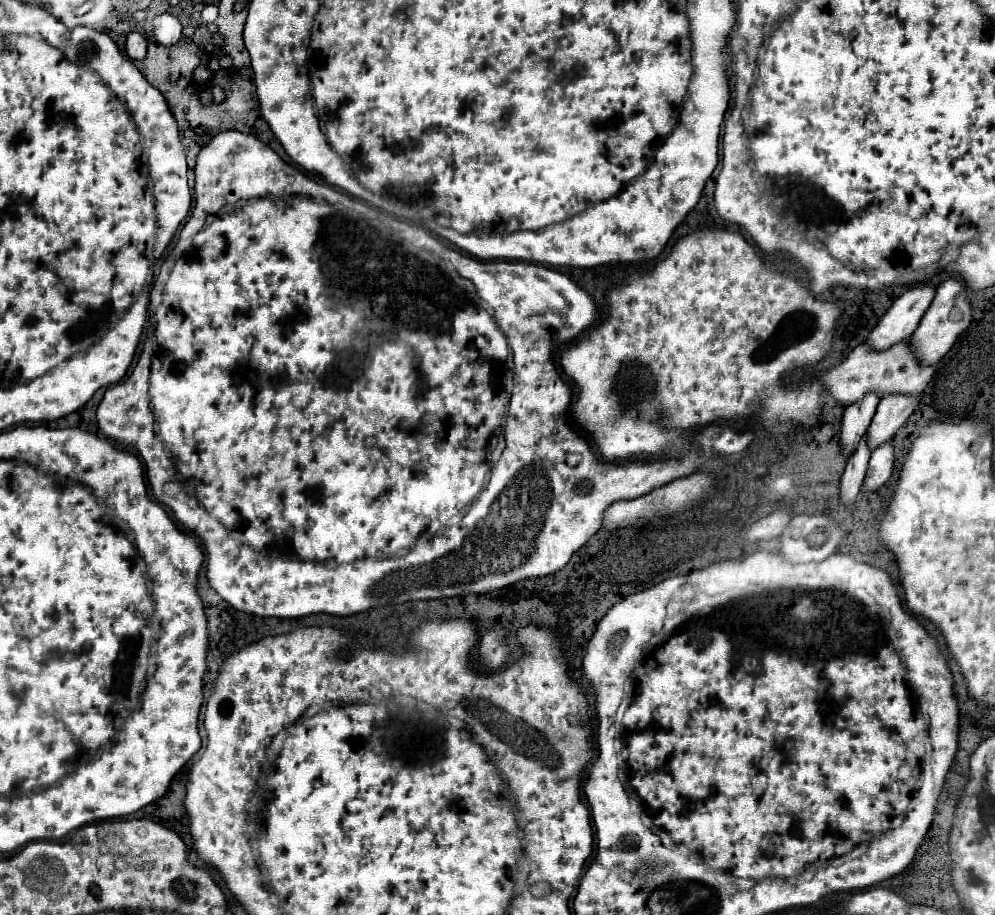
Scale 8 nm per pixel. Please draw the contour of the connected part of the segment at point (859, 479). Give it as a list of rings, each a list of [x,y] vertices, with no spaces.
[[[867,434],[861,438],[857,450],[851,454],[847,468],[841,476],[841,502],[843,504],[853,504],[855,496],[865,480],[865,472],[867,472],[867,464],[869,464],[869,444],[867,444]]]

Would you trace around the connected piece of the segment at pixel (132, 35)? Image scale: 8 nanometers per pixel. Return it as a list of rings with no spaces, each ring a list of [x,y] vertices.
[[[129,32],[127,34],[127,46],[125,52],[131,60],[141,60],[147,54],[147,40],[139,32]]]

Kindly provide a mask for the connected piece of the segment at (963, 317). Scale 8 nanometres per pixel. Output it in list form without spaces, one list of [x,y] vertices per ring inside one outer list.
[[[947,278],[937,288],[933,304],[929,306],[921,324],[917,326],[917,330],[911,336],[913,338],[911,344],[915,346],[915,354],[923,360],[923,364],[931,364],[931,362],[941,360],[951,350],[955,340],[967,330],[971,320],[973,320],[973,308],[971,308],[971,302],[969,302],[967,294],[965,294],[963,282],[957,280],[957,278]]]

